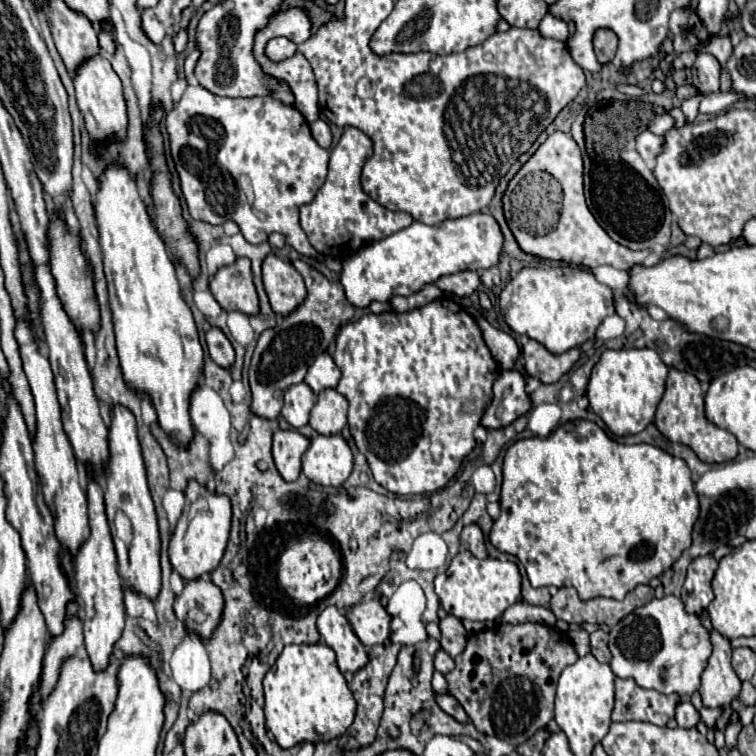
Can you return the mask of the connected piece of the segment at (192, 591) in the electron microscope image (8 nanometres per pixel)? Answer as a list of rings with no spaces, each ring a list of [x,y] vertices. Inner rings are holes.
[[[203,579],[187,581],[183,593],[175,599],[175,615],[185,623],[189,631],[195,631],[201,639],[209,639],[215,631],[215,627],[221,623],[223,615],[223,593],[217,585],[207,583]],[[199,607],[207,619],[203,623],[195,623],[187,617],[189,609]]]

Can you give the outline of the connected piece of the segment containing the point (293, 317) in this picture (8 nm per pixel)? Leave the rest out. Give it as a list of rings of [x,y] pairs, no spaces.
[[[293,261],[293,267],[305,279],[307,297],[295,311],[283,317],[281,325],[261,333],[261,337],[257,339],[253,359],[251,359],[251,367],[249,367],[249,385],[253,393],[251,409],[253,413],[267,419],[279,417],[285,391],[293,383],[301,383],[307,369],[315,361],[315,357],[329,347],[329,341],[335,337],[341,323],[345,321],[343,311],[355,309],[353,305],[347,303],[341,283],[331,283],[323,273],[319,273],[315,267],[311,267],[305,261]]]

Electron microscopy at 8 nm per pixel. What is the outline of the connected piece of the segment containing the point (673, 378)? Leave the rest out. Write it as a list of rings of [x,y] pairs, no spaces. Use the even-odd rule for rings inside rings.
[[[673,367],[669,369],[665,395],[655,415],[655,425],[669,441],[691,447],[697,453],[697,457],[705,463],[727,463],[737,457],[737,449],[739,449],[737,439],[729,431],[719,429],[711,421],[707,421],[705,409],[703,409],[703,389],[697,377],[687,371],[679,371]]]

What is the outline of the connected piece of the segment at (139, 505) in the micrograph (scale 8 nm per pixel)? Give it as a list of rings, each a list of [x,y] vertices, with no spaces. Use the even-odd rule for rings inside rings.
[[[117,405],[113,407],[113,417],[111,417],[111,431],[109,431],[109,463],[105,469],[105,507],[107,507],[107,519],[111,523],[111,531],[113,529],[113,519],[117,511],[123,511],[133,527],[133,537],[131,543],[123,543],[113,535],[115,541],[115,551],[117,551],[117,563],[119,563],[119,575],[123,579],[123,585],[129,587],[135,593],[145,595],[147,599],[155,599],[155,595],[159,595],[159,587],[161,587],[161,567],[159,567],[159,529],[157,529],[157,517],[155,517],[155,507],[151,501],[151,493],[147,487],[147,477],[145,477],[145,467],[143,467],[143,457],[141,457],[141,447],[137,441],[137,427],[135,427],[135,417],[131,415],[131,411],[127,411],[125,407]]]

